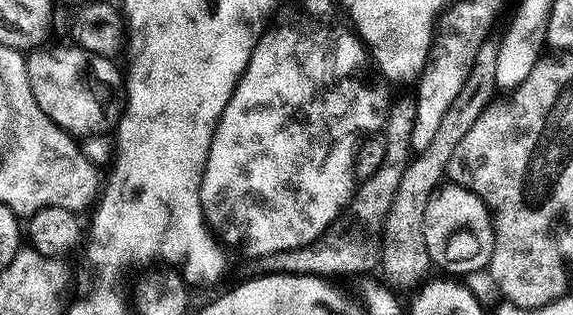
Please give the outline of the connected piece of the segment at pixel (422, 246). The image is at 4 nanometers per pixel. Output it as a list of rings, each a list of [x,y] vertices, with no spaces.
[[[490,36],[485,39],[475,54],[470,74],[459,90],[459,95],[451,102],[451,106],[443,116],[442,125],[435,134],[429,147],[422,149],[405,168],[396,191],[395,202],[392,203],[385,223],[385,237],[382,240],[381,272],[384,279],[395,288],[399,286],[418,285],[425,277],[431,261],[427,254],[426,239],[423,238],[423,219],[427,210],[427,202],[440,187],[445,173],[448,171],[451,155],[454,154],[460,139],[474,126],[478,118],[494,101],[497,94],[496,61],[499,58],[500,39]]]

